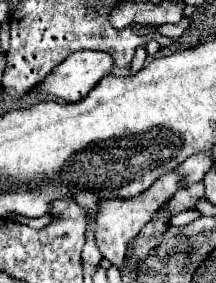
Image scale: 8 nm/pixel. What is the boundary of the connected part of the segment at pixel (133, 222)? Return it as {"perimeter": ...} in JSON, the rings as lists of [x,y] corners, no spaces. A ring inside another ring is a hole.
{"perimeter":[[[167,171],[151,185],[151,189],[147,189],[145,193],[141,193],[133,199],[121,199],[121,197],[99,199],[97,209],[93,211],[93,215],[95,215],[93,233],[95,233],[97,249],[103,255],[103,259],[113,261],[115,265],[123,263],[127,245],[135,237],[135,233],[139,233],[139,229],[143,229],[143,225],[147,225],[153,219],[153,215],[161,209],[161,205],[167,203],[181,187],[183,187],[183,177],[177,171]]]}

